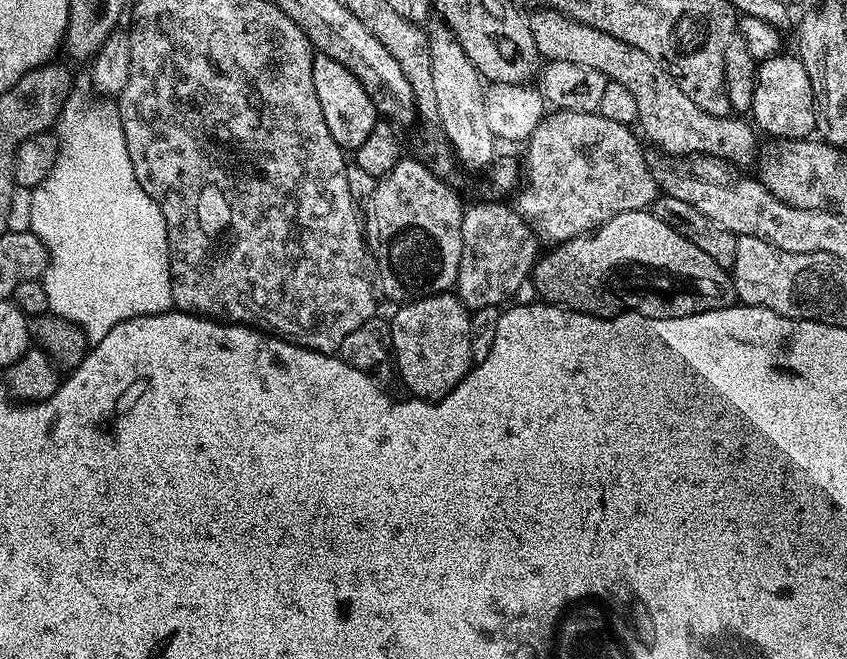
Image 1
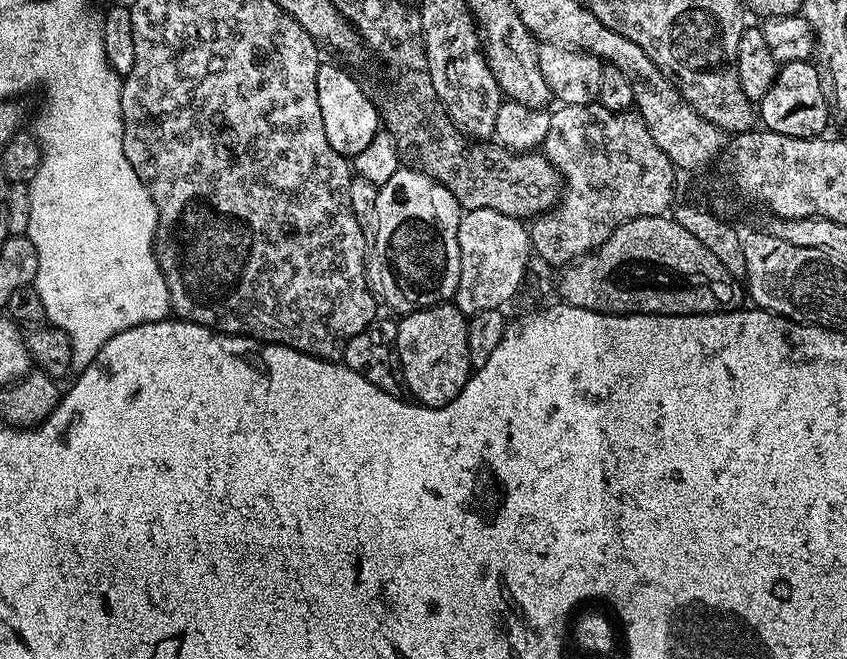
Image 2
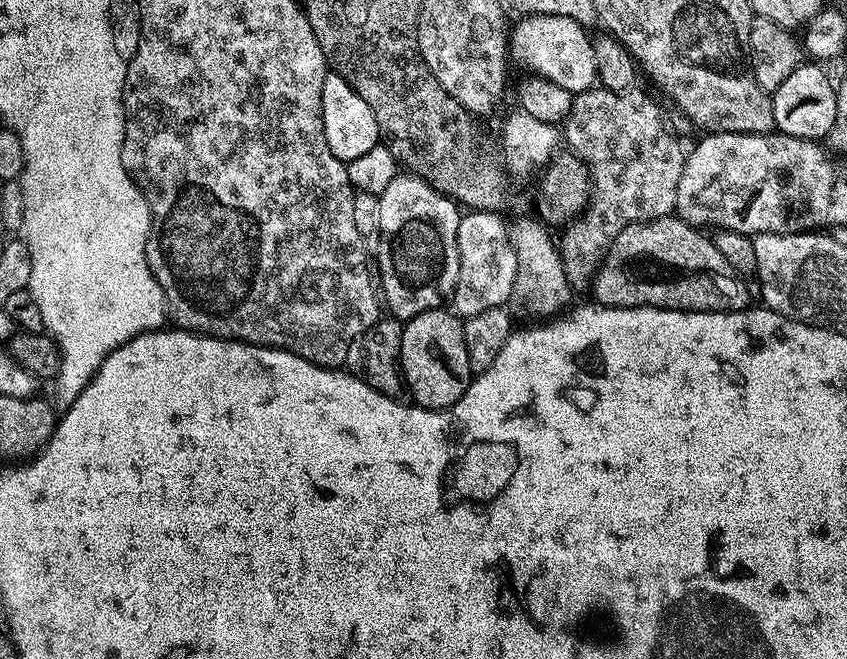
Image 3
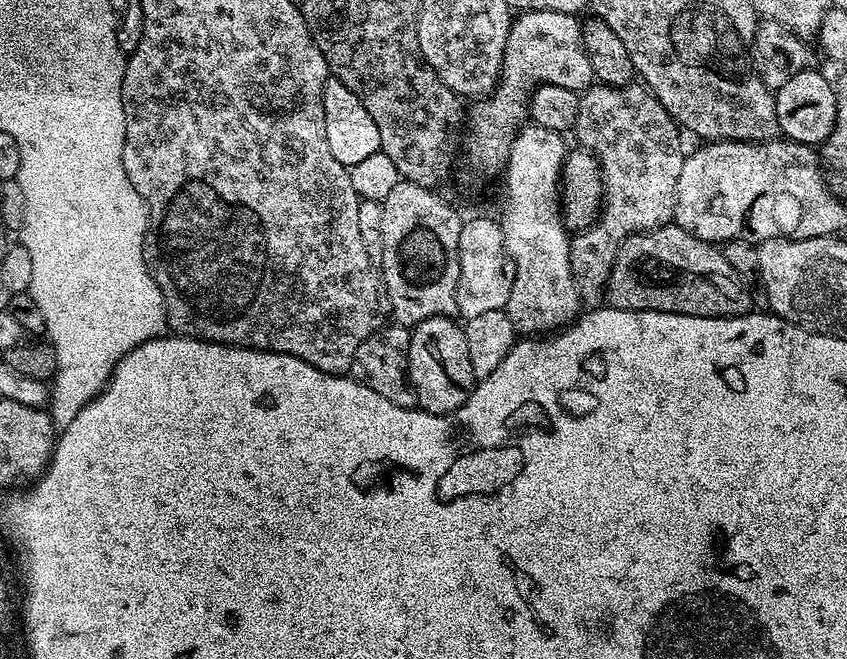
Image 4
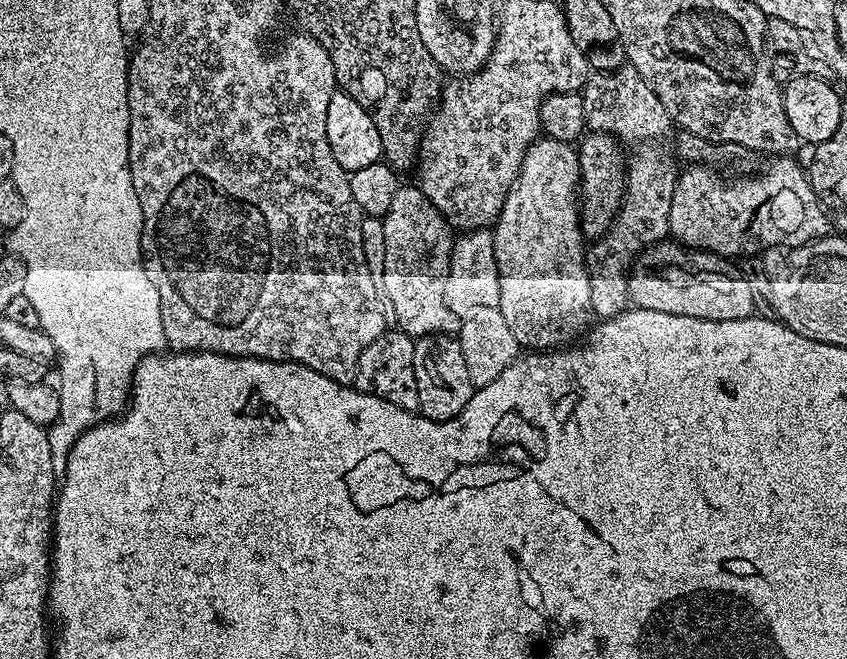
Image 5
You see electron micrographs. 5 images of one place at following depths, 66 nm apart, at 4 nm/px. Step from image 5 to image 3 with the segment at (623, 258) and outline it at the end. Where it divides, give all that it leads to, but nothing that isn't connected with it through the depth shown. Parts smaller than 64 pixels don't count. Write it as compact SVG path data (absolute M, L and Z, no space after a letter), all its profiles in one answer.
M593 86L587 92L575 93L572 97L572 105L568 111L568 115L562 121L563 127L576 128L576 152L575 155L583 160L586 165L586 173L590 181L590 191L582 211L571 222L563 225L560 240L558 236L558 251L560 254L560 261L564 267L564 273L568 279L569 285L573 289L584 288L587 289L597 268L600 267L600 261L604 259L604 254L608 250L608 245L612 243L618 234L622 234L622 230L626 225L633 222L643 222L645 220L657 220L659 216L670 216L675 213L676 199L678 198L678 178L682 178L682 166L684 165L684 157L686 155L685 149L680 149L680 144L671 136L670 133L664 129L664 120L660 117L660 110L655 102L648 96L643 96L640 90L633 90L630 92L607 92L605 88Z

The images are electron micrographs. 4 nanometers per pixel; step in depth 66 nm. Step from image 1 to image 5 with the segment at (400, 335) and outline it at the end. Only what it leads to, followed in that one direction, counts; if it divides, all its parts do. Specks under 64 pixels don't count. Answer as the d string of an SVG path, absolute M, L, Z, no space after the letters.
M452 334L422 336L416 340L414 378L418 382L418 412L427 420L454 418L466 406L466 402L470 402L474 391L470 382L470 370L466 370L466 358L462 358L462 346Z

